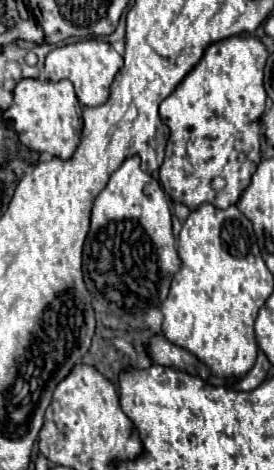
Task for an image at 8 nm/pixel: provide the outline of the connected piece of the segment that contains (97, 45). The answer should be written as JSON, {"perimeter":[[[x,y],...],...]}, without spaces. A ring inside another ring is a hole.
{"perimeter":[[[103,37],[97,38],[101,40],[84,40],[84,42],[76,42],[68,44],[68,46],[58,46],[46,56],[46,64],[44,64],[46,78],[48,80],[68,78],[74,84],[76,96],[84,106],[98,106],[98,104],[106,102],[110,84],[112,84],[116,72],[124,64],[122,57],[125,52],[125,38],[112,43],[102,42]],[[116,42],[122,42],[122,52],[114,46]]]}

